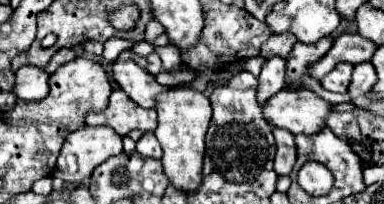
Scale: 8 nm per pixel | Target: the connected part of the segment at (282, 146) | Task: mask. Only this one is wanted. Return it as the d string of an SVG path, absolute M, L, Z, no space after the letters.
M274 129L274 137L276 137L276 159L274 159L274 171L278 175L288 175L294 167L296 161L296 145L294 145L294 135L290 135L290 131L282 131L282 129Z

